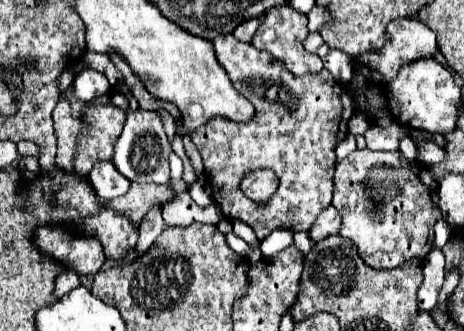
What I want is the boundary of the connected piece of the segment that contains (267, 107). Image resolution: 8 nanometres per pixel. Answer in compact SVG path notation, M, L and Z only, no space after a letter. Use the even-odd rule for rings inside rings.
M230 33L218 35L212 43L216 57L220 65L226 69L226 73L232 77L234 87L256 107L254 117L246 123L214 117L204 127L200 127L200 131L192 133L192 141L204 159L204 175L214 189L212 193L214 201L222 207L228 219L242 219L244 223L248 223L256 231L256 237L260 241L280 227L292 227L294 231L308 231L316 221L318 213L332 203L332 177L334 177L334 159L336 159L334 151L336 145L348 135L348 121L354 115L354 103L350 95L344 91L340 83L334 81L334 77L326 69L322 69L316 75L294 77L284 67L284 63L276 61L266 51L252 47L252 43L238 41ZM260 167L268 167L280 179L280 187L274 193L274 199L268 201L268 205L256 205L248 197L244 197L240 189L240 181L244 179L244 175Z

